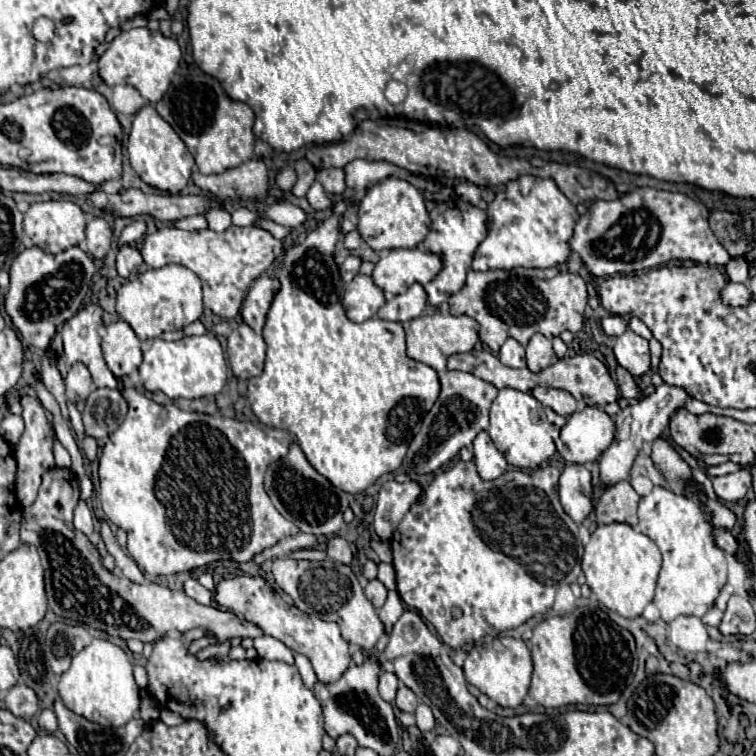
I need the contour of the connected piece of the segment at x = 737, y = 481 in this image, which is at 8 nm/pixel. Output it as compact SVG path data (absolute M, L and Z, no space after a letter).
M742 468L738 472L712 478L712 484L714 484L714 492L720 500L736 502L736 500L742 500L748 494L748 490L752 488L752 476L750 476L748 468Z

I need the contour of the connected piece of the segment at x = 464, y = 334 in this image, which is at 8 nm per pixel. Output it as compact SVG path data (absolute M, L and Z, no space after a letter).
M424 314L408 322L406 326L406 348L412 360L432 366L436 372L446 370L446 362L452 354L470 352L478 342L478 322L470 316L452 316L452 314Z

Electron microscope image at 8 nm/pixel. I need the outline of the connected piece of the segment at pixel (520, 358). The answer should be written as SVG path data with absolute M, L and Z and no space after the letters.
M508 338L498 352L498 358L502 364L512 366L512 368L524 368L526 366L526 358L524 358L524 346L520 342L516 342L514 338Z

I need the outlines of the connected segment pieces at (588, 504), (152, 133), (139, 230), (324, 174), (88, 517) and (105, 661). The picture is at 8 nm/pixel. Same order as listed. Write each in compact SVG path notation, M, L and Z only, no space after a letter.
M566 464L558 480L558 496L564 512L582 522L592 510L592 476L582 464Z
M144 106L132 120L132 132L128 138L128 160L134 172L146 184L170 194L178 194L188 184L194 168L194 156L188 152L186 144L170 128L170 124L166 124L166 120L158 116L152 106Z
M133 220L122 231L118 240L118 248L121 248L126 244L134 244L143 239L146 233L147 227L144 221Z
M322 168L316 172L316 180L324 186L328 194L342 194L346 188L342 168Z
M82 500L78 502L78 506L76 506L76 510L74 510L74 526L76 526L76 530L84 532L86 536L90 536L92 530L94 530L94 524L92 524L92 512L90 512L88 504L82 502Z
M94 638L72 658L70 668L60 676L58 694L74 714L86 716L86 720L102 726L122 726L140 708L140 690L134 682L128 654L104 638Z

